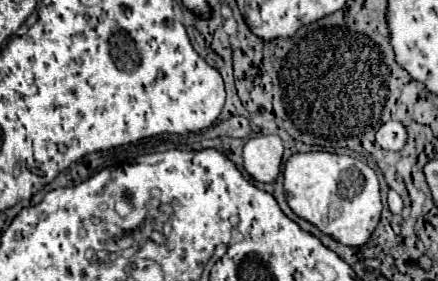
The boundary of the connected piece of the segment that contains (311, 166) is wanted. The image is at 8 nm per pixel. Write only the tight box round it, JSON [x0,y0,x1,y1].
[284,151,382,247]

